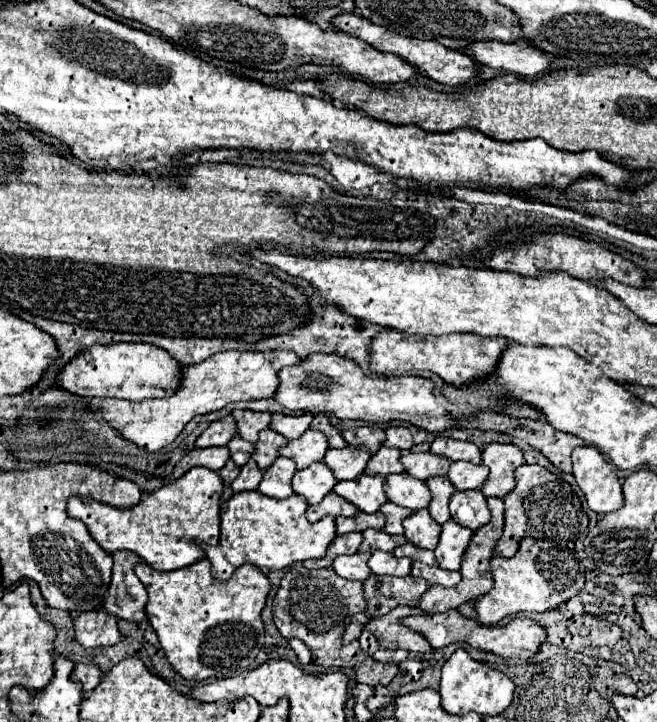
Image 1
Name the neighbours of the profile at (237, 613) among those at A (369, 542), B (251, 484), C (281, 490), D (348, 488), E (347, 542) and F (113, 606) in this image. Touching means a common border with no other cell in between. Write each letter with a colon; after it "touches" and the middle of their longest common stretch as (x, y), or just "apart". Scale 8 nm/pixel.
A: apart
B: apart
C: apart
D: apart
E: apart
F: touches (144, 588)

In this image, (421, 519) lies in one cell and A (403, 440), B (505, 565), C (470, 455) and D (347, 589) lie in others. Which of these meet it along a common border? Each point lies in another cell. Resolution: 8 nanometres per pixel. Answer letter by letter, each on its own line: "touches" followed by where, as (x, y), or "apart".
A: apart
B: apart
C: apart
D: apart

